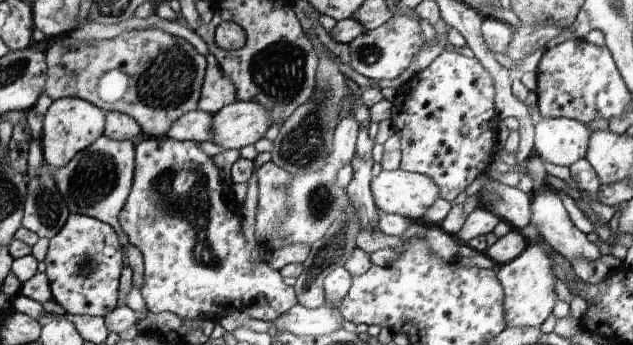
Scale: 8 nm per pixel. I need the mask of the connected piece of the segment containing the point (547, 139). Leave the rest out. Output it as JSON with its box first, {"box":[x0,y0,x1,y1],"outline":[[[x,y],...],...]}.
{"box":[534,117,590,166],"outline":[[[542,117],[535,126],[534,153],[554,166],[570,166],[588,152],[590,129],[568,117]]]}

